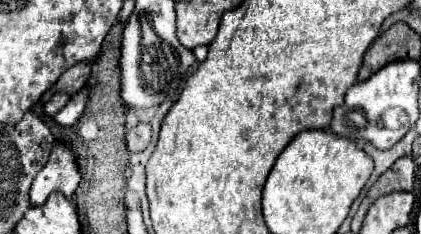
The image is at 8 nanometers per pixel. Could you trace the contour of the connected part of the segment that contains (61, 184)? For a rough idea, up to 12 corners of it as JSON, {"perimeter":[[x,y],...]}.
{"perimeter":[[55,140],[31,186],[31,204],[51,192],[73,196],[81,182],[77,154]]}

